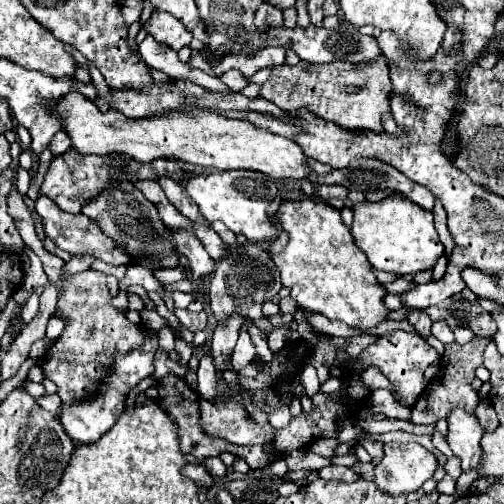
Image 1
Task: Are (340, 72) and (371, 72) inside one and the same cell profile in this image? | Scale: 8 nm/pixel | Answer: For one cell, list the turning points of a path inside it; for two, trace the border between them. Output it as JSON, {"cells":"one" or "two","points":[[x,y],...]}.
{"cells":"one","points":[[355,76]]}

